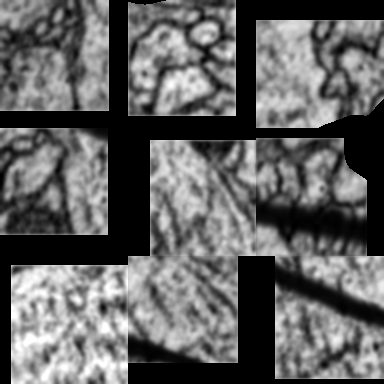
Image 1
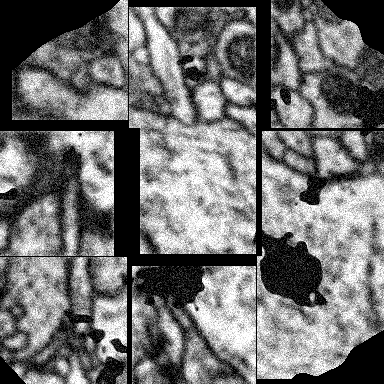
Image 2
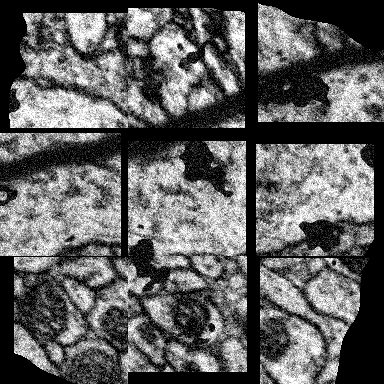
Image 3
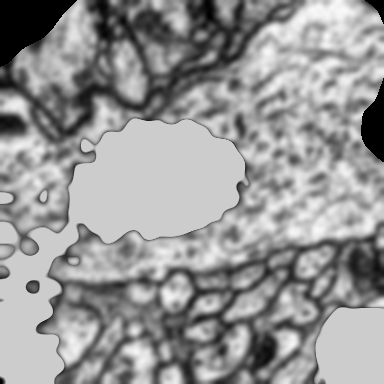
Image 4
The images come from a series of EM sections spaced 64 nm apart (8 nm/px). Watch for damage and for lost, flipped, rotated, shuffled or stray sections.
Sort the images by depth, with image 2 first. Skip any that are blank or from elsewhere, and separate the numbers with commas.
2, 3, 4, 1

